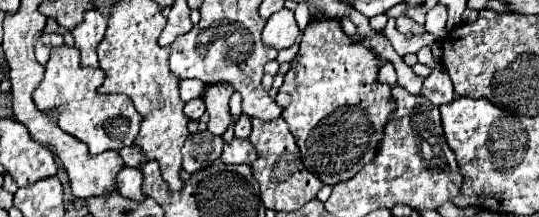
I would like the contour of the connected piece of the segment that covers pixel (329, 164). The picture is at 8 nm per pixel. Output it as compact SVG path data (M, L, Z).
M338 19L310 21L300 43L300 53L292 61L292 69L284 77L284 85L276 97L282 107L282 117L288 123L290 133L296 137L300 147L302 163L310 173L314 173L324 185L336 185L354 177L372 157L376 155L376 145L380 143L380 133L394 109L390 99L390 85L378 83L378 61L376 55L362 43L354 43L340 27Z

